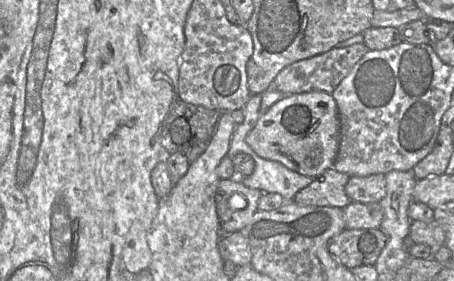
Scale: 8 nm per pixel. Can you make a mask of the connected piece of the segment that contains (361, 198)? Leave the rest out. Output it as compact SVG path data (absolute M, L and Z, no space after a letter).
M386 175L352 176L345 186L345 192L352 202L379 203L386 195Z

